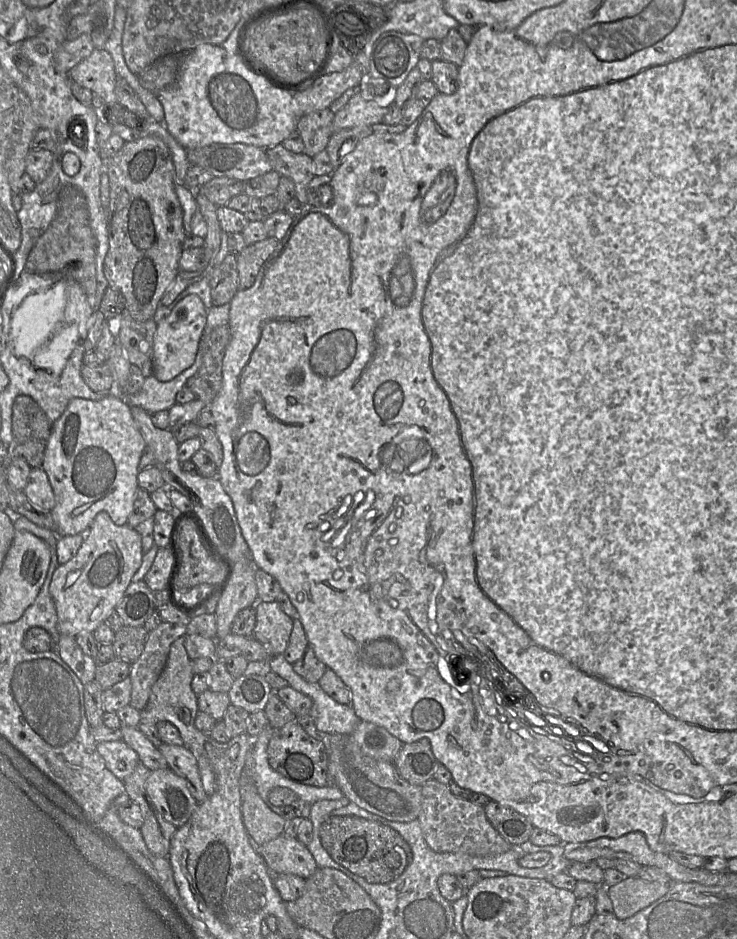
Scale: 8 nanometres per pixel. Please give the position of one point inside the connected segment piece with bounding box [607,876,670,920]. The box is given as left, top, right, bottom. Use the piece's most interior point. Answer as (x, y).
(633, 894)

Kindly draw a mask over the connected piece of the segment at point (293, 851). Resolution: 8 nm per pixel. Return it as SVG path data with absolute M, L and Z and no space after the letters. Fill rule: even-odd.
M281 834L277 838L257 846L258 853L273 875L291 874L307 879L318 868L307 846L297 838Z

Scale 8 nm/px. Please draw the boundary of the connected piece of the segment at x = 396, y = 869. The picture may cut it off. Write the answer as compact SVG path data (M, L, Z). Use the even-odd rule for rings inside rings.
M329 816L320 826L319 838L336 863L371 884L388 884L396 880L412 861L412 850L397 831L359 816Z

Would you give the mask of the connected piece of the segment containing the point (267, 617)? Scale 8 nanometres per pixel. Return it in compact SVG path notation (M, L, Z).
M258 601L255 606L256 624L252 637L267 651L269 657L283 654L293 629L290 618L277 601Z

